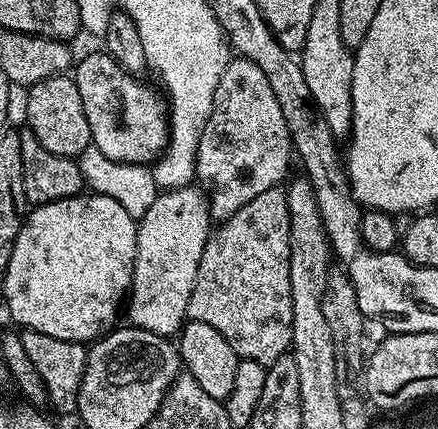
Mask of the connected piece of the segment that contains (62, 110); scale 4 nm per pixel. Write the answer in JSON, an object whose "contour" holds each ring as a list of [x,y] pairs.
{"contour":[[[66,73],[49,76],[26,91],[27,122],[26,125],[35,133],[37,140],[57,156],[78,159],[81,152],[91,145],[89,120],[85,120],[85,104],[81,92],[77,92],[74,77]]]}

